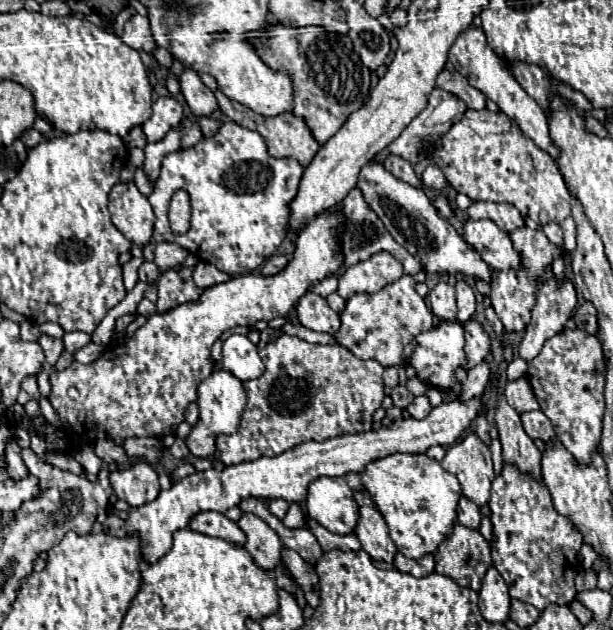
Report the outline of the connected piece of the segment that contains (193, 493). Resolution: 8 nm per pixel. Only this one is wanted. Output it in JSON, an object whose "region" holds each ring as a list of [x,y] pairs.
{"region":[[[454,399],[450,403],[434,407],[430,415],[422,421],[406,417],[394,421],[388,427],[380,427],[378,431],[340,435],[322,443],[300,443],[278,457],[260,457],[256,461],[224,467],[222,471],[208,469],[188,475],[182,481],[174,483],[168,491],[162,491],[154,501],[144,503],[142,507],[132,507],[126,519],[126,529],[140,533],[144,561],[156,563],[162,555],[166,555],[166,551],[170,551],[172,533],[178,529],[186,529],[190,517],[200,511],[224,513],[226,509],[236,507],[238,499],[246,499],[248,495],[260,499],[286,499],[288,503],[304,503],[308,485],[320,477],[344,477],[346,473],[362,473],[368,463],[394,453],[426,453],[432,445],[452,445],[470,425],[470,419],[478,415],[478,411],[484,411],[480,399]]]}

